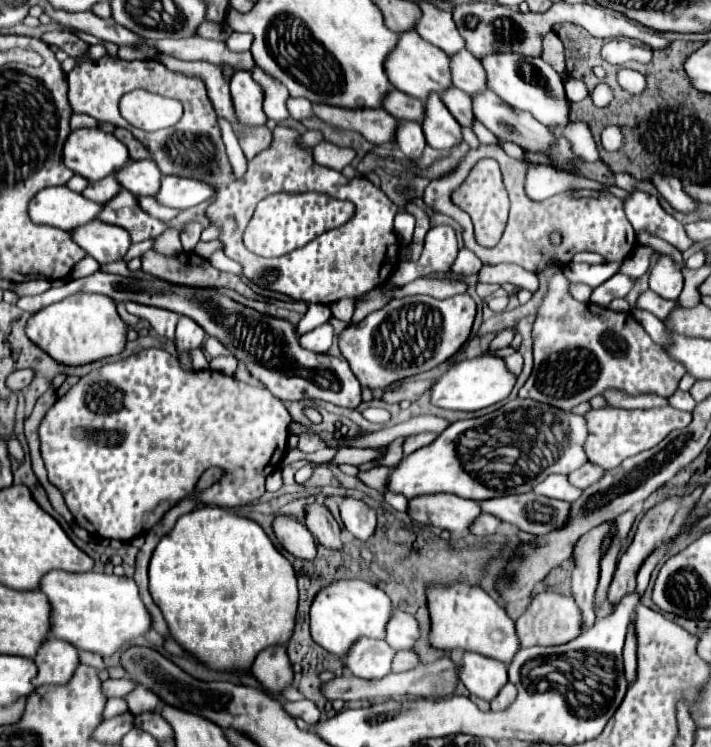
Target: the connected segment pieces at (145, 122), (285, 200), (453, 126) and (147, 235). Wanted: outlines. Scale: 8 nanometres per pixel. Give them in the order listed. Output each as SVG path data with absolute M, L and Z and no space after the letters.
M134 89L120 99L120 113L136 129L158 131L178 123L182 117L182 103L146 93L144 89Z
M276 193L258 203L254 217L250 219L244 231L244 245L262 257L280 257L298 247L304 247L314 237L344 225L352 219L354 205L350 201L332 199L326 193L306 193L306 195L288 195Z
M432 93L432 97L428 97L428 101L426 101L422 129L424 129L426 141L434 149L450 151L462 139L460 123L448 113L448 109L440 101L438 93Z
M122 189L116 197L112 197L112 201L108 201L108 205L102 207L98 219L126 229L130 233L132 243L154 239L166 229L166 225L162 221L146 215L138 207L136 197L132 193L128 193L126 189Z

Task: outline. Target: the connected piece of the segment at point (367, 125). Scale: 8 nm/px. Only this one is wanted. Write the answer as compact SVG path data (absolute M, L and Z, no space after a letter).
M312 105L312 111L326 125L358 131L374 145L394 141L396 119L384 109L336 109L332 105Z

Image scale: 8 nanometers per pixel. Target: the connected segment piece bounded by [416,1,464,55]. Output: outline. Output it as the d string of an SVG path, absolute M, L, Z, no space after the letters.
M420 1L418 5L424 17L420 17L420 25L416 25L416 33L422 39L440 47L448 55L464 49L464 39L460 37L450 13L444 13L442 9L428 5L428 1Z

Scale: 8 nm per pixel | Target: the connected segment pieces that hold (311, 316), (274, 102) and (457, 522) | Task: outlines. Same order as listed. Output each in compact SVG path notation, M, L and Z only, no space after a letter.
M308 305L306 315L302 317L302 321L296 325L296 333L302 335L306 331L312 331L314 327L318 327L320 323L328 323L332 317L332 311L328 305Z
M254 69L252 77L264 89L264 113L266 113L266 117L274 119L276 123L282 123L286 117L290 117L290 113L286 109L288 89L284 89L284 85L280 85L280 81L276 81L274 77L268 77L262 69Z
M434 493L410 499L406 513L422 525L434 525L446 531L468 531L482 511L472 499L450 493Z

